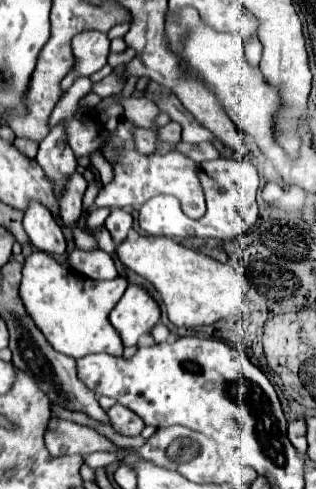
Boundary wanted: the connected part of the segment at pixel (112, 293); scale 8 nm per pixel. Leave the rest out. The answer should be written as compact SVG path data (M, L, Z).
M35 250L25 260L19 296L37 328L45 334L45 338L57 352L71 356L73 350L75 358L81 358L87 352L107 352L111 356L123 356L121 336L111 326L107 316L117 304L117 300L123 296L125 288L127 278L123 276L103 282L87 280L87 276L69 270L51 254Z

